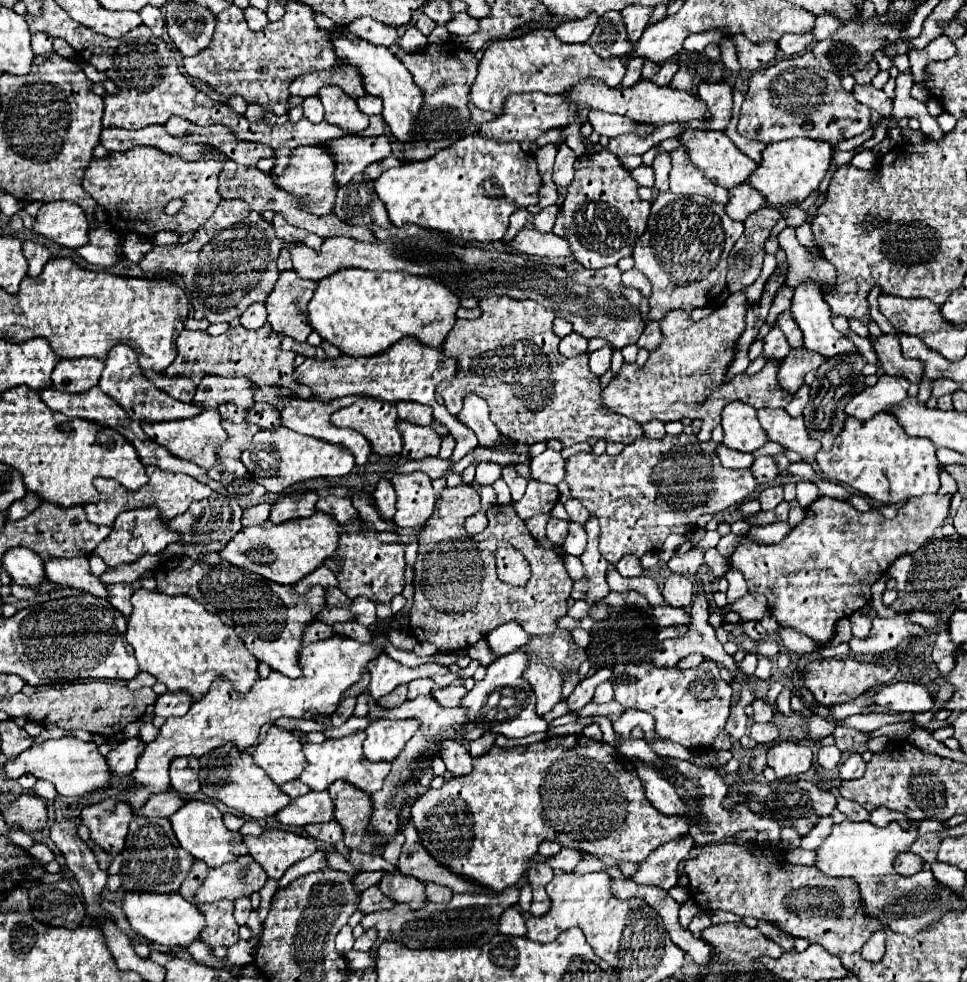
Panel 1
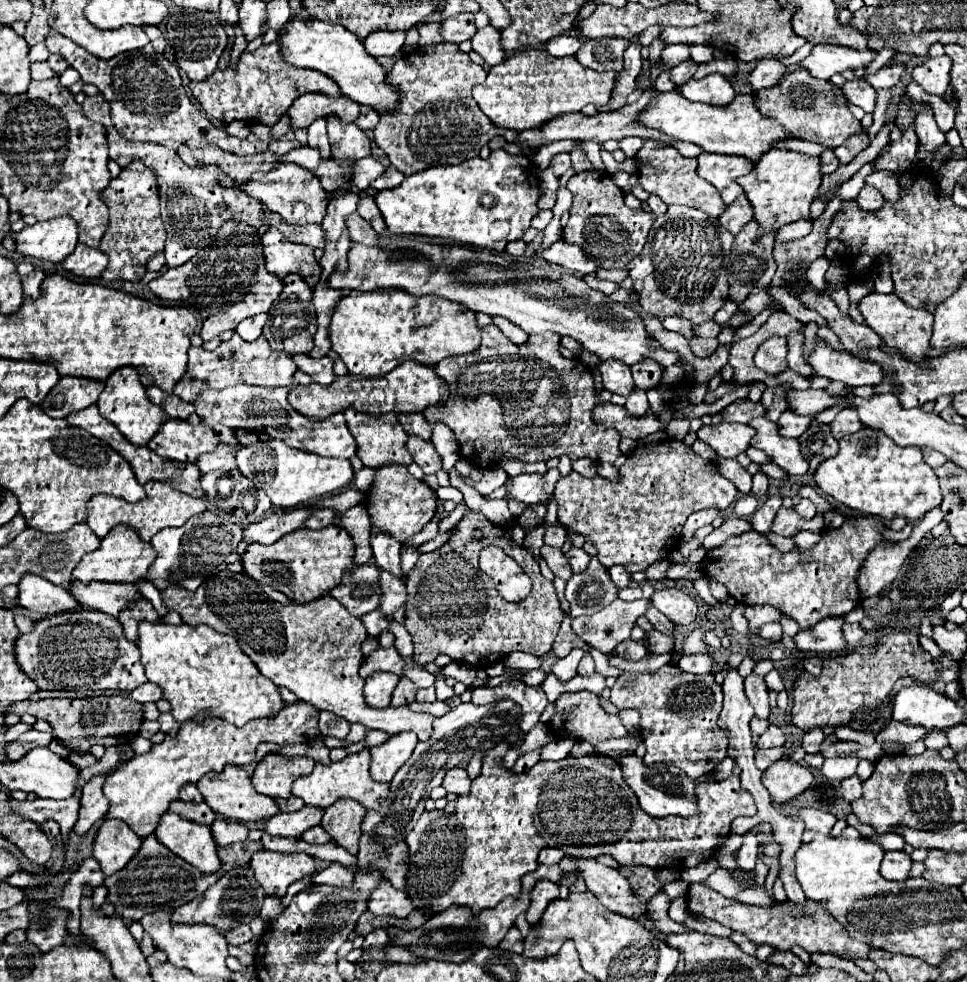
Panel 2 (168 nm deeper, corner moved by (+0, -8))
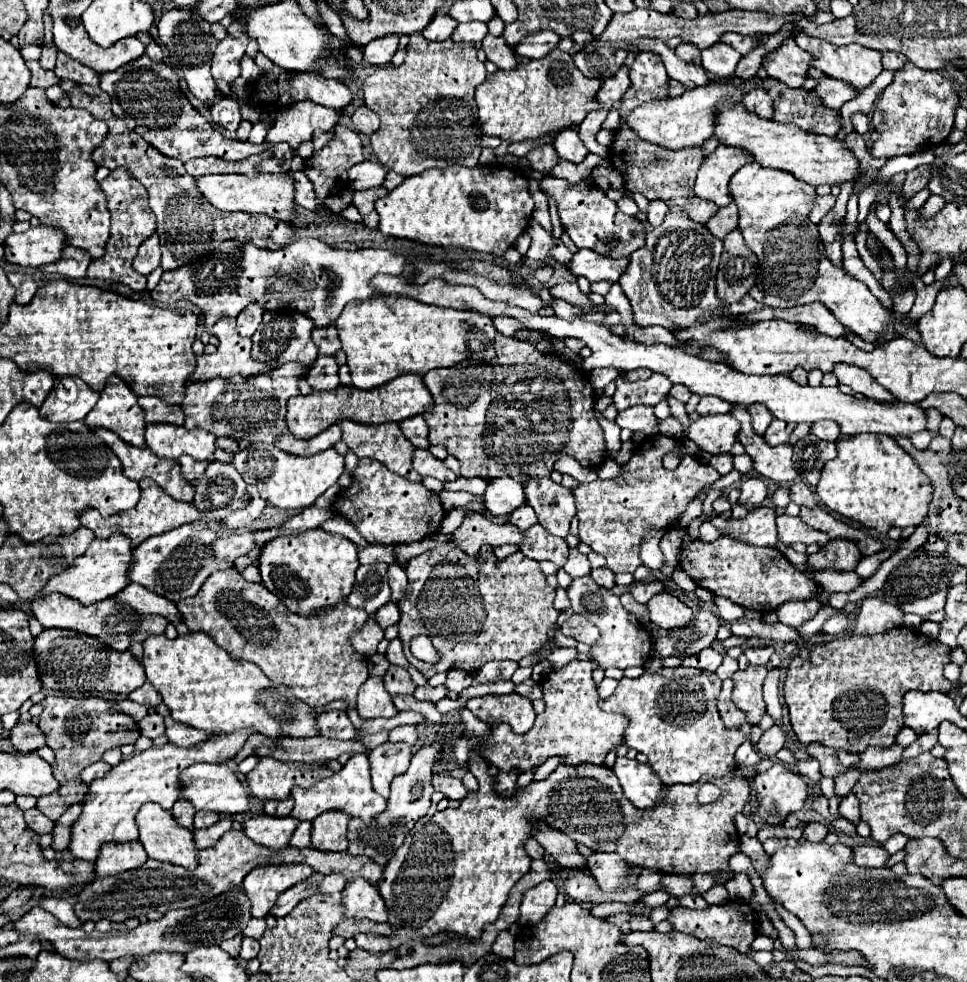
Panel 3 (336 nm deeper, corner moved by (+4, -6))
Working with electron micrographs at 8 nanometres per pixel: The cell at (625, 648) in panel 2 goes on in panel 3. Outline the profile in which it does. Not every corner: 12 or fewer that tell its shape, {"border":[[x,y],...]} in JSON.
{"border":[[590,575],[566,589],[574,613],[602,633],[592,659],[602,669],[644,665],[644,625]]}

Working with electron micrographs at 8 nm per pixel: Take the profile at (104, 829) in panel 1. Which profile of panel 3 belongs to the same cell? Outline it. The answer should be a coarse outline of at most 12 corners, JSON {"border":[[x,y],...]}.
{"border":[[138,841],[104,843],[98,877],[136,869],[148,855]]}

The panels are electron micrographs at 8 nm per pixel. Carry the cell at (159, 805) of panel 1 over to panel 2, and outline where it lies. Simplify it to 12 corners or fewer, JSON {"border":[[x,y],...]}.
{"border":[[174,801],[168,809],[184,819],[212,825],[216,813],[204,803]]}

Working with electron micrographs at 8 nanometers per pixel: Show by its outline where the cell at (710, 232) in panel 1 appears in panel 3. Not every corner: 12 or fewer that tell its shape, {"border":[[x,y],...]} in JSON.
{"border":[[670,207],[620,287],[640,327],[720,315],[722,241]]}

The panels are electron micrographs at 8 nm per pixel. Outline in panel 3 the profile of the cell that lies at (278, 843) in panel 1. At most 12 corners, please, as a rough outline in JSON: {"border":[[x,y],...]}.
{"border":[[300,863],[260,865],[244,877],[252,915],[266,917],[276,899],[308,879]]}

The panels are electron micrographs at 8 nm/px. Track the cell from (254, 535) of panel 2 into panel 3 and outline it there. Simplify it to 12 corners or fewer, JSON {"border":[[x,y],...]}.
{"border":[[254,531],[218,537],[218,559],[234,561],[256,547]]}

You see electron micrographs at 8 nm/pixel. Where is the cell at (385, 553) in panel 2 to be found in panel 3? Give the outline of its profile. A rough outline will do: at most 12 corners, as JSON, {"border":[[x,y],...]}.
{"border":[[388,565],[392,601],[402,599],[408,585],[404,569]]}

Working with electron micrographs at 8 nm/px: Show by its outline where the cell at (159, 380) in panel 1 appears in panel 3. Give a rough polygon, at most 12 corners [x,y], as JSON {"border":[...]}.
{"border":[[140,397],[146,423],[184,423],[180,405]]}

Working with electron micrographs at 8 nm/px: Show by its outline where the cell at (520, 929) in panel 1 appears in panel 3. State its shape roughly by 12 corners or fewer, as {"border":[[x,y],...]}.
{"border":[[502,931],[492,951],[496,955],[514,957],[514,935]]}

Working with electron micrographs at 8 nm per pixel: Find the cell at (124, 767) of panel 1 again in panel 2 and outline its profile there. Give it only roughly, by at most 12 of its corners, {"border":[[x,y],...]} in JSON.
{"border":[[106,775],[88,781],[82,807],[74,825],[76,835],[88,829],[108,811],[102,793]]}

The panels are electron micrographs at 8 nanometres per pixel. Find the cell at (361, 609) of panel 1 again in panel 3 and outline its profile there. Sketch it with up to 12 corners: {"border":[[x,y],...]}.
{"border":[[396,603],[382,605],[372,617],[382,629],[400,621]]}

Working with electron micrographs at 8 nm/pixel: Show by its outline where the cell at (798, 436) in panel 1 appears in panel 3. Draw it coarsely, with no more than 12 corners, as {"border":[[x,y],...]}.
{"border":[[744,407],[732,411],[742,429],[738,441],[754,459],[754,469],[778,483],[798,471],[792,447],[768,445],[752,429]]}

